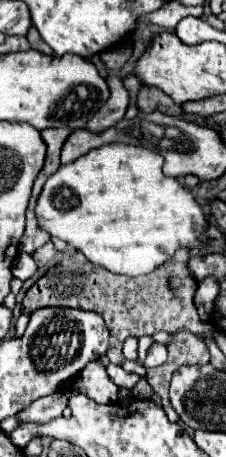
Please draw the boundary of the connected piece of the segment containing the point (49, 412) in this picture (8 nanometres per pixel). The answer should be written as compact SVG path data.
M52 393L46 397L36 399L32 405L28 405L24 411L18 413L18 417L22 417L22 421L34 421L34 423L48 423L54 417L60 417L64 407L68 403L68 397L62 393Z

